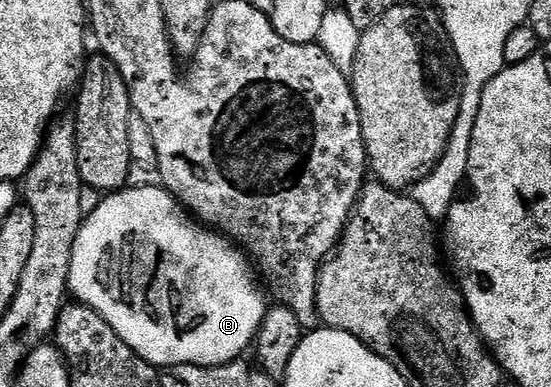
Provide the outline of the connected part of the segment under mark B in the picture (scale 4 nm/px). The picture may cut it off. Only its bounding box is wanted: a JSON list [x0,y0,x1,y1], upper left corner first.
[67,186,269,369]

